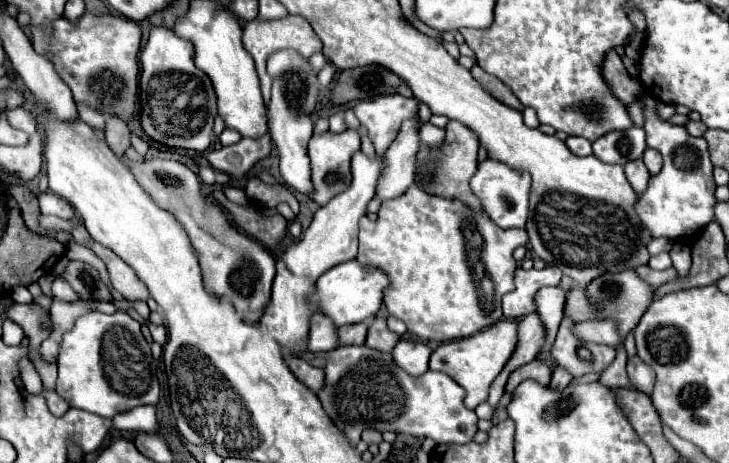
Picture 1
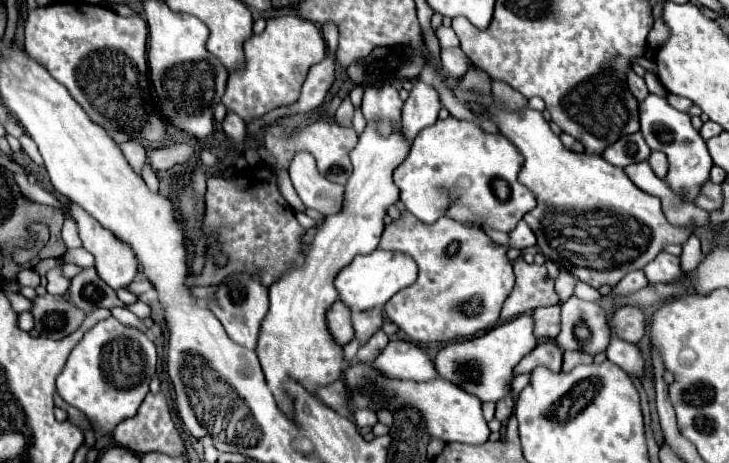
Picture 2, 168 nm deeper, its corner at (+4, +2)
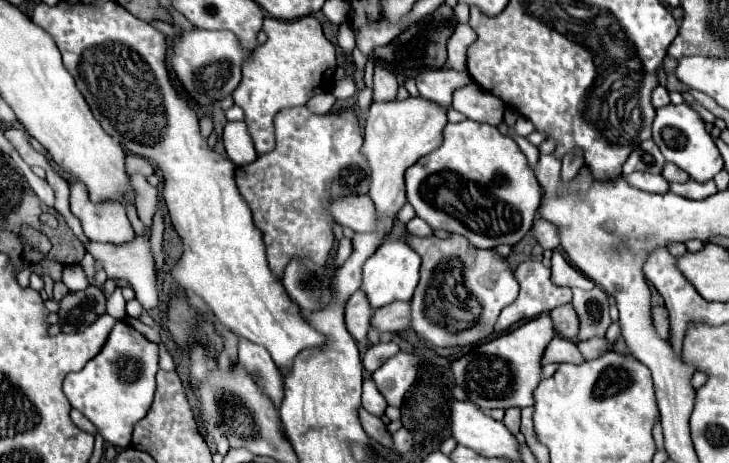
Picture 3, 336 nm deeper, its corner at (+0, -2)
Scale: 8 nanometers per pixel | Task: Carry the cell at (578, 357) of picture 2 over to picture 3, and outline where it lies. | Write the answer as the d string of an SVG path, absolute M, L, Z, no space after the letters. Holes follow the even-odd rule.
M593 337L589 341L579 341L577 345L579 345L585 359L597 359L599 355L603 355L607 351L609 343L605 337Z

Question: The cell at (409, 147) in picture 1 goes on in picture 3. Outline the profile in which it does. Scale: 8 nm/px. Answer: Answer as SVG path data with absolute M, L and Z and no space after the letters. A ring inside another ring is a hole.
M427 69L425 73L417 75L417 89L421 97L435 101L443 107L451 105L451 95L457 87L467 85L471 81L467 71L455 69Z

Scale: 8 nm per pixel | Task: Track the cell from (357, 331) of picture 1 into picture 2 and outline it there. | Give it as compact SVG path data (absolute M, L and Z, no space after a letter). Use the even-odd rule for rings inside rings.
M369 309L369 311L353 311L351 315L355 339L365 343L377 329L383 325L383 309Z

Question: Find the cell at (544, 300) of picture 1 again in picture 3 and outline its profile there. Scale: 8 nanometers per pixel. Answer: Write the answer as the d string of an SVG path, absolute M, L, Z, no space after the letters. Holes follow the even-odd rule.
M553 251L553 257L551 257L551 279L555 285L577 285L579 289L593 289L595 283L589 281L583 273L579 273L573 265L569 265L569 261L559 253L559 251ZM563 281L579 281L579 283L563 283ZM589 281L589 283L585 283Z

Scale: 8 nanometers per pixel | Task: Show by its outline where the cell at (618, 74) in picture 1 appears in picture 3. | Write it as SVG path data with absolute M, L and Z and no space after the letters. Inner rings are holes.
M659 85L659 87L653 91L653 105L659 109L659 107L665 107L665 105L669 105L669 103L671 103L669 91Z

